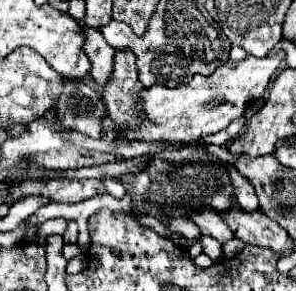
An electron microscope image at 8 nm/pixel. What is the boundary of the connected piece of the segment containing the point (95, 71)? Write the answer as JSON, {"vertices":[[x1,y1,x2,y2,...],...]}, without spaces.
{"vertices":[[85,27,85,43,81,47,91,63,91,75,93,79,103,85,105,79,109,79,111,67,113,67,113,47,105,41,105,37,101,35,99,29,91,29]]}

